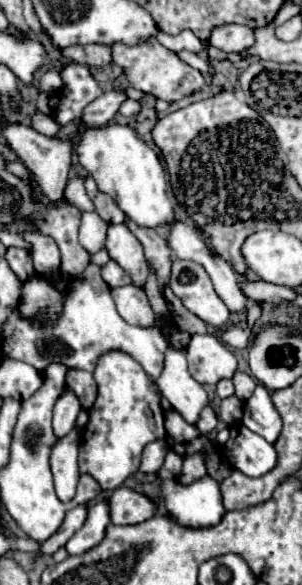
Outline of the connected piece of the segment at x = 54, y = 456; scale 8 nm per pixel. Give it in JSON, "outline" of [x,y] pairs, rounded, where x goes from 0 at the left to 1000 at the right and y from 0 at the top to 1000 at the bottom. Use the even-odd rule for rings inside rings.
{"outline":[[[235,735],[222,745],[189,752],[169,766],[162,783],[182,821],[182,841],[209,858],[228,858],[248,848],[248,834],[262,824],[262,800],[248,807],[248,749],[262,749],[262,735]]]}

